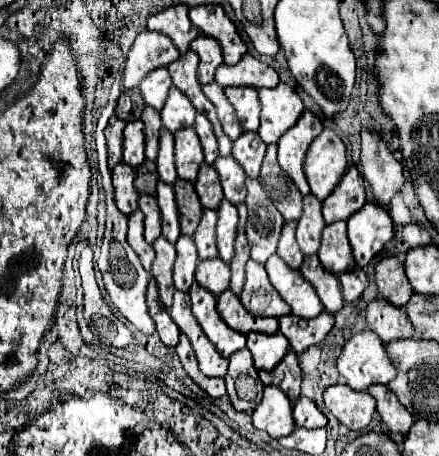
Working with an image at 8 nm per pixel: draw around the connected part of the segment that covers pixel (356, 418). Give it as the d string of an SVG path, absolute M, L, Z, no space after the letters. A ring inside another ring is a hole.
M346 384L328 386L324 392L326 408L350 430L364 430L374 414L374 398L368 392L356 392Z

